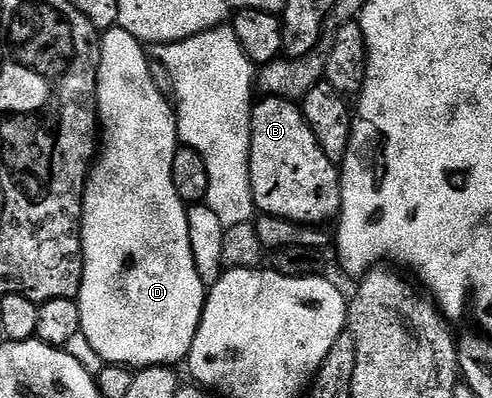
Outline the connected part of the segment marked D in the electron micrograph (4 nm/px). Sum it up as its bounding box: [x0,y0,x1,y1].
[77,25,208,369]

